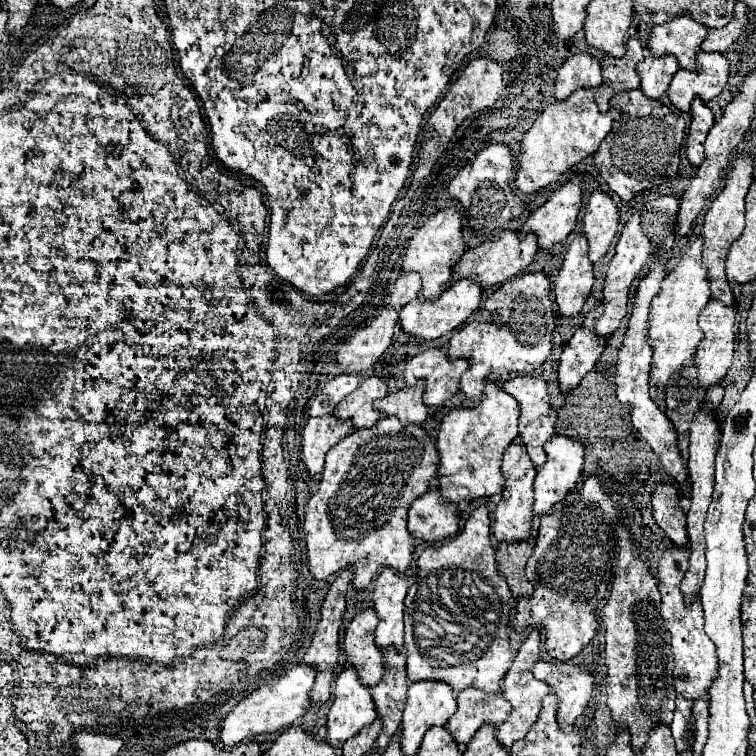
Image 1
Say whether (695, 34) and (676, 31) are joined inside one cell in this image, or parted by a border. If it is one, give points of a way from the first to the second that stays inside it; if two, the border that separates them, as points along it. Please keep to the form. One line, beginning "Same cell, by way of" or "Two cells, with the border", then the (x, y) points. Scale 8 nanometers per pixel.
Same cell, by way of (686, 24)

